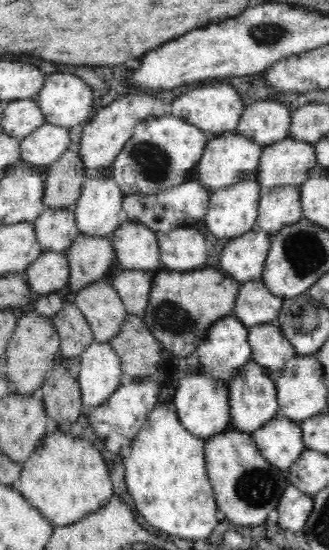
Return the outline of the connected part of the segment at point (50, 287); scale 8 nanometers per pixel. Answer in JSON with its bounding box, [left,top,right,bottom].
[24,250,69,294]

